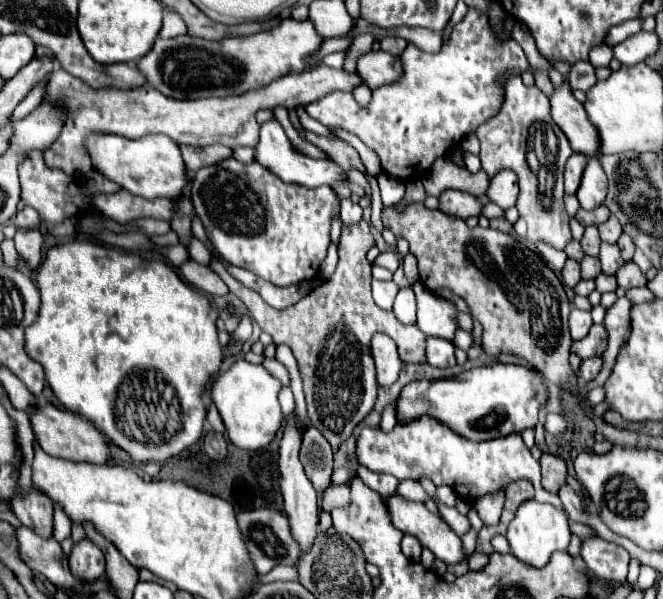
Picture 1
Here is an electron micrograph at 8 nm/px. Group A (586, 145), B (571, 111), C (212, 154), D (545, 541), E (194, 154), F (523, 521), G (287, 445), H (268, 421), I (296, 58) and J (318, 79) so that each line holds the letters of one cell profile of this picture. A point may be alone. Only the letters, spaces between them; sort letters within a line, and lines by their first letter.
A B
C E
D F
G
H
I
J

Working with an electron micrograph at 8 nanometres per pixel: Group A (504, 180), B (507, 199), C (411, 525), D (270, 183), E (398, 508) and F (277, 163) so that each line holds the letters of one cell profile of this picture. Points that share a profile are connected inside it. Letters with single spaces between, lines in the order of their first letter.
A B
C E
D
F

